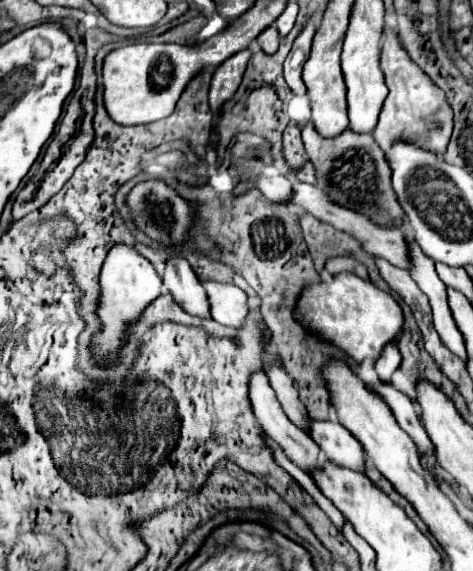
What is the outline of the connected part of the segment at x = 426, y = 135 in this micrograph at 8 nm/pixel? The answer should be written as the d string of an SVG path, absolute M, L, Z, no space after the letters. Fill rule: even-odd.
M384 31L380 67L384 71L386 85L390 91L374 131L374 137L380 149L388 151L394 141L404 139L404 141L414 141L416 145L422 145L424 149L430 149L442 155L452 133L452 113L450 113L450 107L446 105L446 97L436 85L432 85L430 77L426 77L422 69L418 69L408 59L408 53L402 49L398 37L392 31Z

